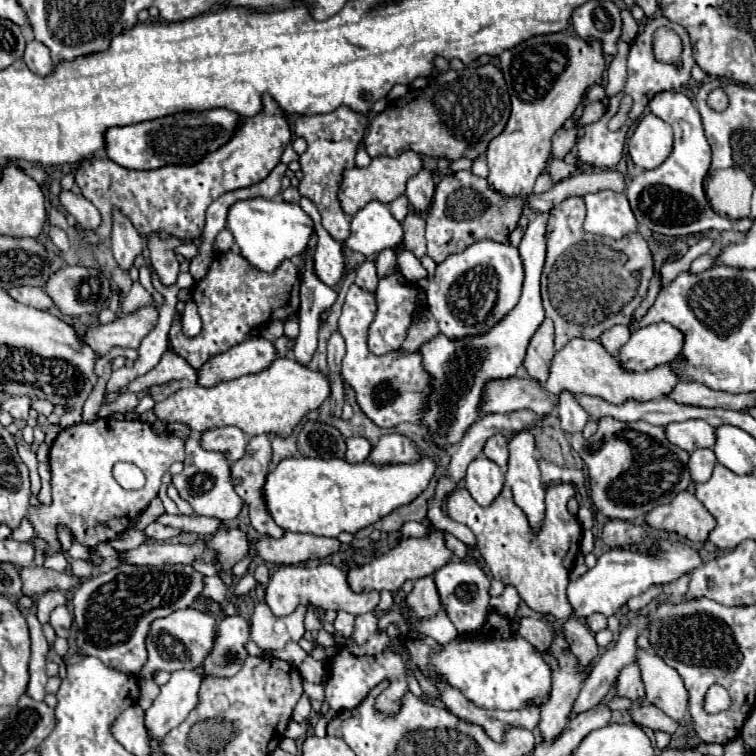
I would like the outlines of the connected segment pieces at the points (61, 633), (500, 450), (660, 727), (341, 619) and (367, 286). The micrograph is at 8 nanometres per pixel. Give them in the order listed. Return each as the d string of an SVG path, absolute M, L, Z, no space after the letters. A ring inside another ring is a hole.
M56 607L50 613L50 621L48 621L58 637L68 637L70 635L70 627L72 627L72 615L68 611L68 607Z
M502 435L490 437L486 447L484 447L484 455L504 469L508 463L508 439Z
M636 705L634 711L630 713L630 721L640 725L642 729L664 731L664 733L670 733L670 735L674 735L676 729L678 729L678 723L654 705Z
M340 611L338 617L336 617L336 621L334 621L334 629L336 629L336 633L348 637L348 635L352 633L352 627L354 627L354 617L352 617L350 613Z
M364 261L356 273L356 281L354 281L360 289L374 293L376 285L378 285L378 275L376 275L376 265L374 261Z

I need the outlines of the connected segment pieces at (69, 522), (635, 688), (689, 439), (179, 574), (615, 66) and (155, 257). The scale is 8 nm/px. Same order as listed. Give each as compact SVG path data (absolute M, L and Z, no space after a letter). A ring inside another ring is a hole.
M96 419L92 423L78 423L72 427L66 427L58 433L58 437L54 439L50 453L48 453L48 463L50 463L50 483L52 483L52 503L50 505L36 505L28 509L28 521L34 527L36 537L40 537L42 541L46 541L48 551L58 551L60 547L60 539L58 539L58 527L66 527L72 533L72 539L80 545L86 547L88 551L88 561L96 561L96 545L104 543L104 541L112 541L116 537L120 537L126 529L130 529L134 525L134 521L148 509L150 501L158 495L160 485L162 485L162 477L164 473L170 469L170 465L174 461L184 461L186 453L184 453L184 439L174 435L174 433L156 433L152 429L150 423L142 421L142 419ZM118 461L126 461L126 463L134 463L136 467L140 467L146 475L146 485L138 491L126 491L122 489L114 475L112 475L112 467Z
M636 663L622 669L616 681L616 689L620 697L632 697L632 699L644 699L644 683L640 677L640 667Z
M694 419L694 421L682 421L682 423L672 423L666 427L666 437L672 441L676 447L684 451L700 449L700 447L710 447L716 443L716 431L712 425L706 421Z
M122 563L108 573L82 581L72 597L72 605L74 605L72 633L76 637L78 653L84 657L96 657L104 665L108 665L110 669L116 669L120 673L138 675L140 669L148 661L148 651L146 651L144 641L148 637L148 629L150 629L152 621L166 617L168 613L172 613L176 609L188 609L196 601L202 601L204 599L202 589L204 589L204 575L198 573L192 565L160 565L160 567L144 565L142 567L142 565Z
M618 43L618 55L612 59L608 67L608 85L606 85L606 97L602 99L604 105L608 105L608 99L624 89L626 81L626 55L628 55L628 43Z
M158 233L146 235L146 245L150 249L150 261L164 285L174 285L178 277L178 261L174 249L182 245L182 239L168 237L162 239Z

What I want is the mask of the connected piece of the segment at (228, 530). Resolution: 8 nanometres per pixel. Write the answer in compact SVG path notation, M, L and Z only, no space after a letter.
M220 527L210 541L210 547L218 553L216 557L218 569L224 569L230 573L232 565L248 553L250 541L248 541L248 535L238 527Z

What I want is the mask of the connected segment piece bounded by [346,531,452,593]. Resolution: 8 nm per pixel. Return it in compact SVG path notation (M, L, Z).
M436 531L426 539L402 539L394 549L374 557L372 561L352 567L346 571L348 585L354 593L364 593L364 591L398 591L406 579L420 579L426 575L432 575L438 571L442 565L446 565L452 559L452 551L446 549L446 543L442 539L442 533Z

